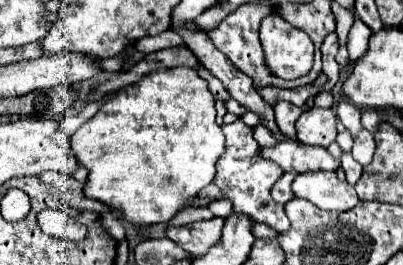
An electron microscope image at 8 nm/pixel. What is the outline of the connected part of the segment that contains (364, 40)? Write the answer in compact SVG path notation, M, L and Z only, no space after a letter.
M356 19L350 33L348 33L348 45L346 45L352 61L358 61L358 59L362 59L366 55L370 35L372 35L370 27L364 25L360 19Z

